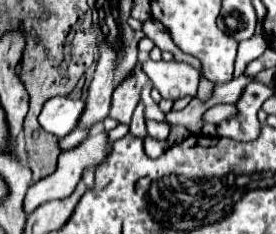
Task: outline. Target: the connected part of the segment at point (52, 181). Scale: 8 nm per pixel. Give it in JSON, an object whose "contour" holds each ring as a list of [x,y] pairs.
{"contour":[[[94,132],[90,138],[86,138],[80,146],[74,150],[62,152],[58,158],[58,166],[54,174],[34,182],[24,198],[24,210],[30,214],[36,210],[40,204],[56,198],[66,198],[74,192],[76,184],[80,182],[82,170],[86,166],[96,166],[106,158],[108,154],[108,144],[106,144],[106,132]]]}

